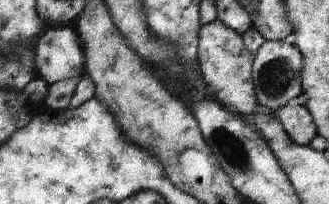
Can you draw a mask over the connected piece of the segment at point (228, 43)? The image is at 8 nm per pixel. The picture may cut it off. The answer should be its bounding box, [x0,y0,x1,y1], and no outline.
[197,19,263,113]

